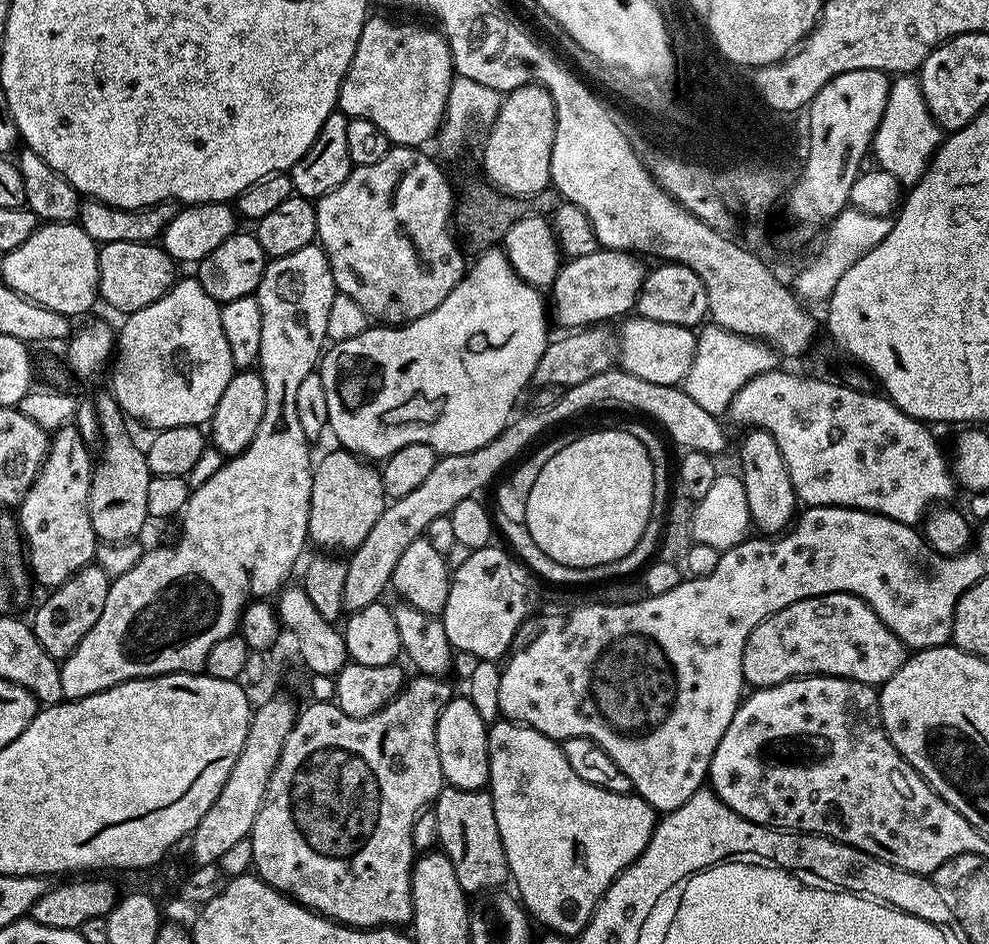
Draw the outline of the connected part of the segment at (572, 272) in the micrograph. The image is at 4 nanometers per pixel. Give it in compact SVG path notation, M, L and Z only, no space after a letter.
M600 248L586 258L568 260L556 275L550 289L550 312L564 330L583 330L612 322L615 316L624 318L636 308L640 287L644 284L646 268L630 252L615 252L613 248Z

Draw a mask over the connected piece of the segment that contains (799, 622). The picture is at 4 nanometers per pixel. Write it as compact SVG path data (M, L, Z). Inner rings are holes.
M845 592L811 596L766 618L750 634L742 654L745 685L769 688L795 676L837 676L882 686L904 665L906 649L862 598Z

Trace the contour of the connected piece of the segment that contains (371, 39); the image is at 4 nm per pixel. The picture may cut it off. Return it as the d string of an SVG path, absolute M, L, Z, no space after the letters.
M369 15L340 87L339 111L349 118L374 122L396 146L414 148L433 139L444 122L454 69L444 33L432 28L391 24L384 16Z

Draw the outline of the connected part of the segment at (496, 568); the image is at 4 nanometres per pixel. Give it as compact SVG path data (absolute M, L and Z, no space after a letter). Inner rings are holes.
M496 547L469 551L465 555L468 557L457 568L455 565L442 613L446 638L456 652L474 654L477 660L495 662L500 660L500 655L503 657L511 649L517 630L530 615L529 573L504 548L505 553Z

